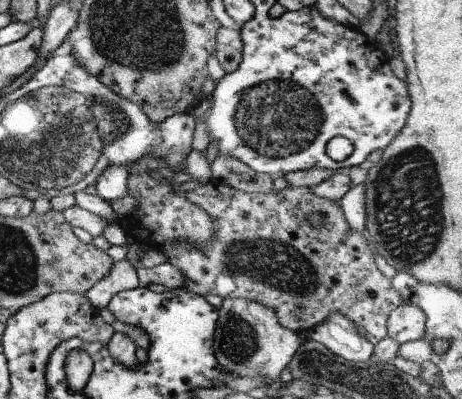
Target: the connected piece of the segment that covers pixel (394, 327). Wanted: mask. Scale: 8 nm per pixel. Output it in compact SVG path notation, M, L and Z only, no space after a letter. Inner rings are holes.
M402 303L387 318L387 334L402 343L425 337L426 315L418 305Z

